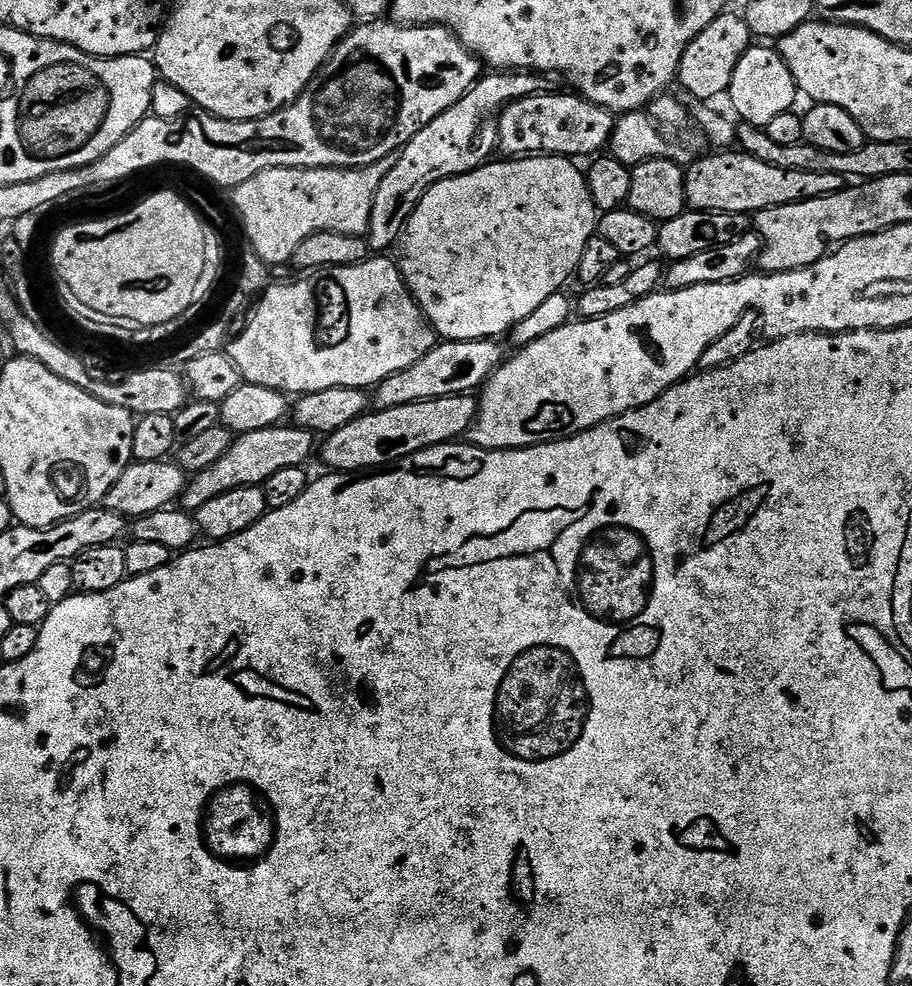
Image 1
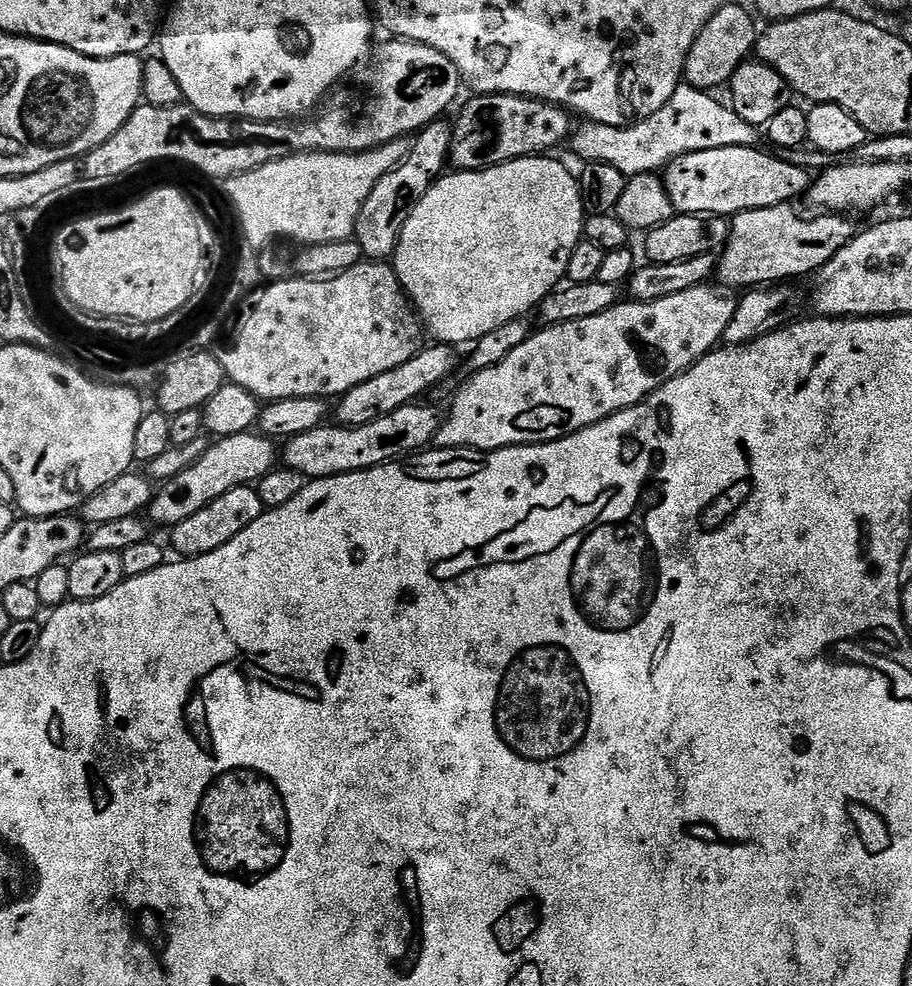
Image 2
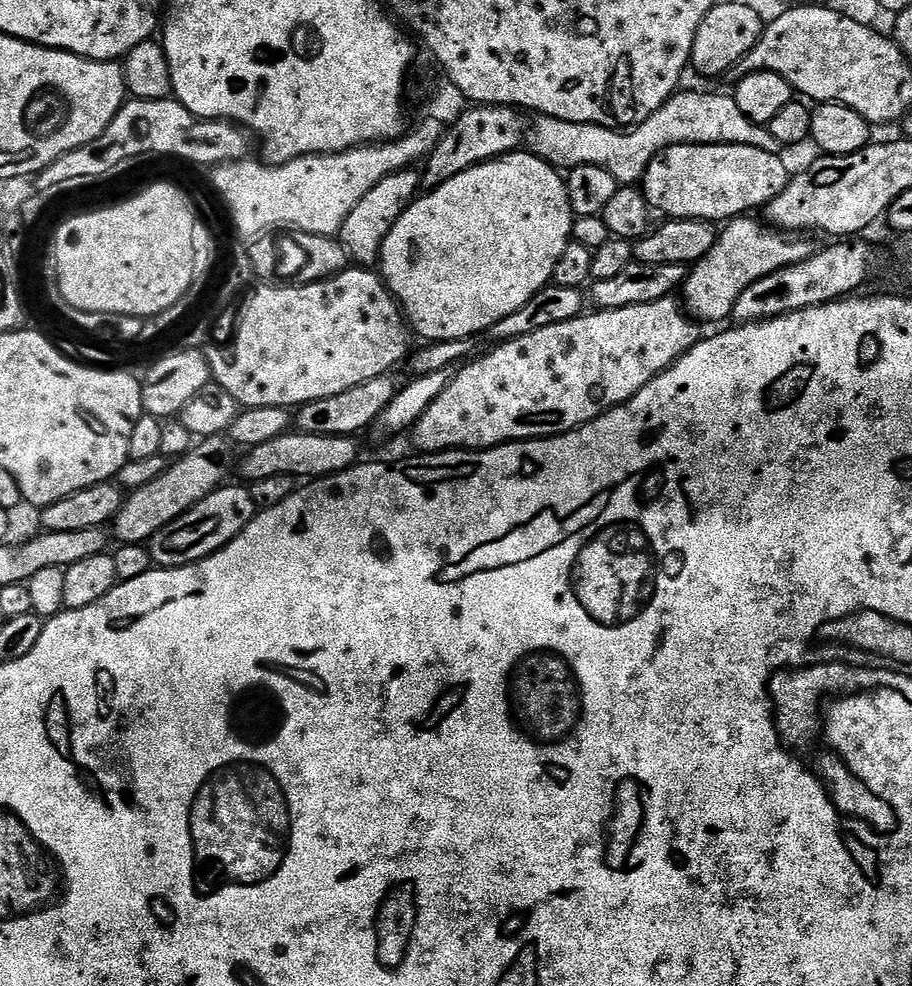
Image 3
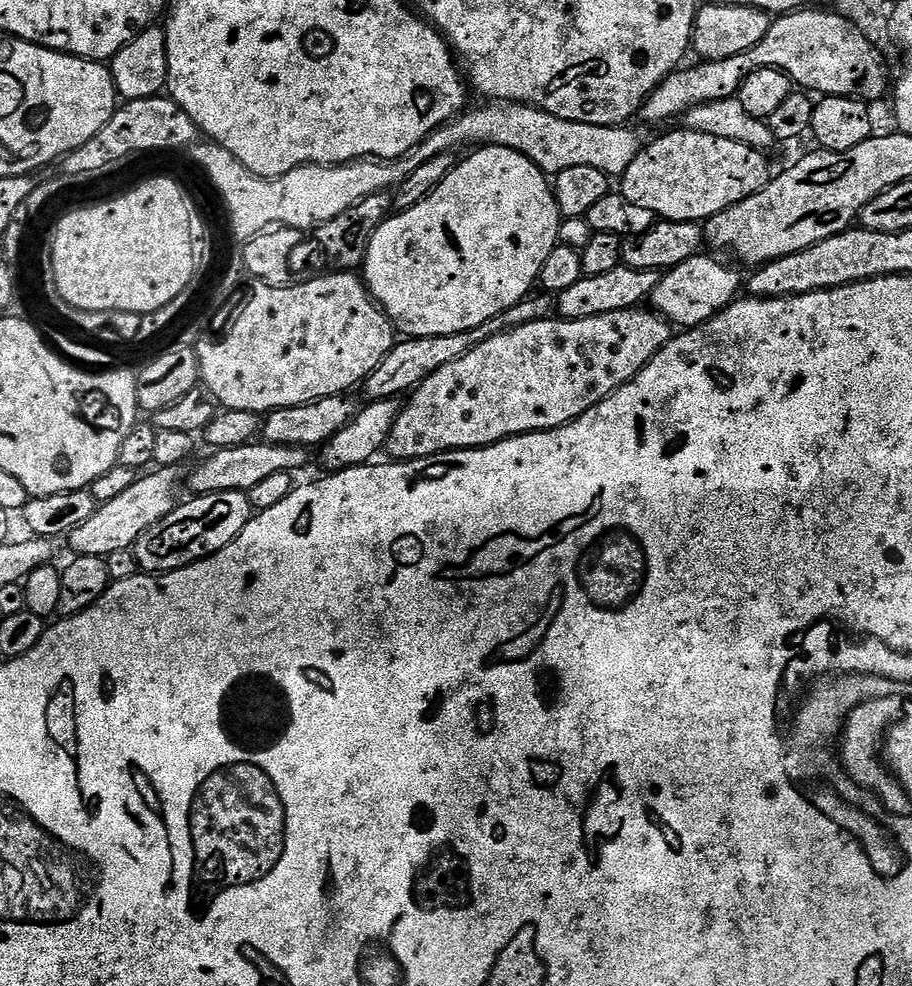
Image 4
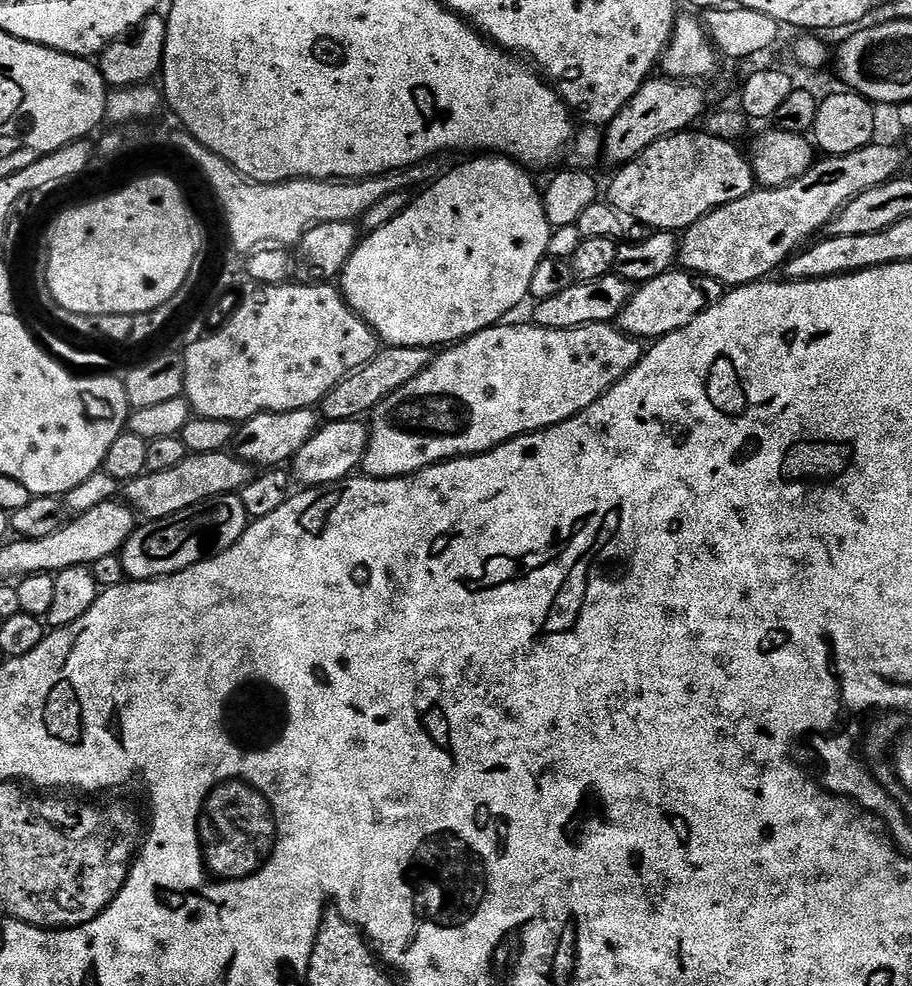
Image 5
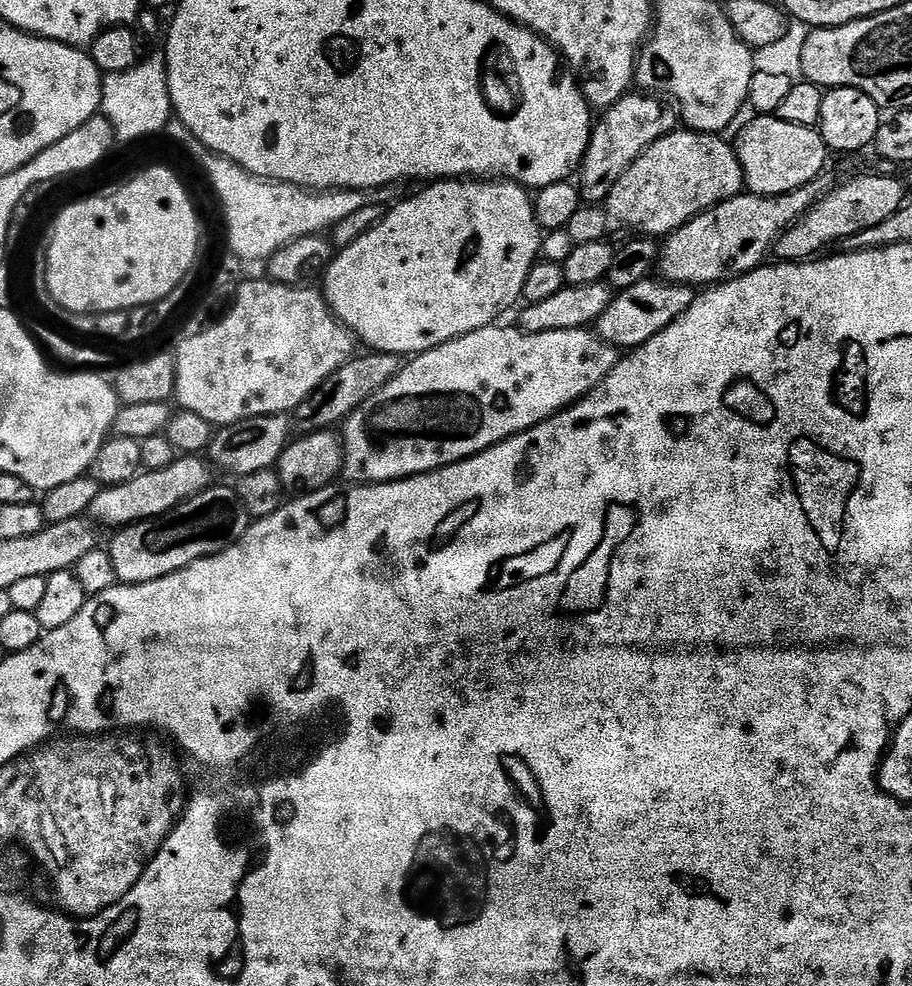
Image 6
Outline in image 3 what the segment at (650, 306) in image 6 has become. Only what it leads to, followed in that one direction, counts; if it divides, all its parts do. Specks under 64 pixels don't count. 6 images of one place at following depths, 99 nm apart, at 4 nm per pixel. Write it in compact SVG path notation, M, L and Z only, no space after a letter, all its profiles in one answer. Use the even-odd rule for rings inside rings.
M733 218L727 221L719 229L710 254L689 267L682 285L682 307L693 320L705 325L716 324L724 319L727 321L734 310L734 302L738 302L746 286L754 286L758 278L766 278L766 274L774 274L774 270L794 266L812 256L814 245L808 238L773 230L767 223L759 224L752 219L756 218Z

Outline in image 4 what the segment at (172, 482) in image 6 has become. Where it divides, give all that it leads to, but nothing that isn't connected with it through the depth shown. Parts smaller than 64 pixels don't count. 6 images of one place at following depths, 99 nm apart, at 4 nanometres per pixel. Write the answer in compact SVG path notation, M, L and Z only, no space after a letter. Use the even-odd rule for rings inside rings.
M253 442L246 446L234 446L233 448L219 449L209 460L204 460L193 472L189 471L186 476L186 488L189 493L197 496L214 494L215 492L242 492L248 493L250 486L263 482L273 474L290 472L299 473L298 470L308 460L309 453L302 448L290 446L278 446Z

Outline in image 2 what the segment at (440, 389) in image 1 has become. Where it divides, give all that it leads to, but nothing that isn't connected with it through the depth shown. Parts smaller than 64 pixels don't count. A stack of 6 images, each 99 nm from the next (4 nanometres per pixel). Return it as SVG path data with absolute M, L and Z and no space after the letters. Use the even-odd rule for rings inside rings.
M433 343L433 348L428 346L421 347L420 353L414 358L410 358L410 362L402 362L402 366L394 366L394 370L386 370L386 374L378 374L378 378L370 378L370 382L362 382L358 386L354 386L350 391L345 392L339 397L334 404L334 420L337 425L346 428L357 428L358 426L366 426L370 422L374 422L378 418L382 418L386 414L394 414L394 410L405 408L406 405L419 401L424 398L431 388L439 386L443 380L448 380L456 372L456 367L461 367L462 356L460 356L455 347L451 344Z

